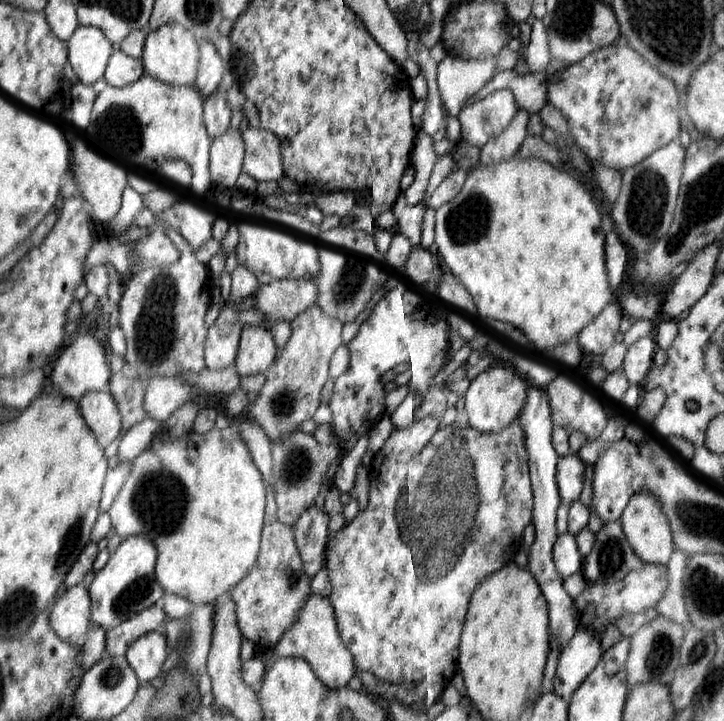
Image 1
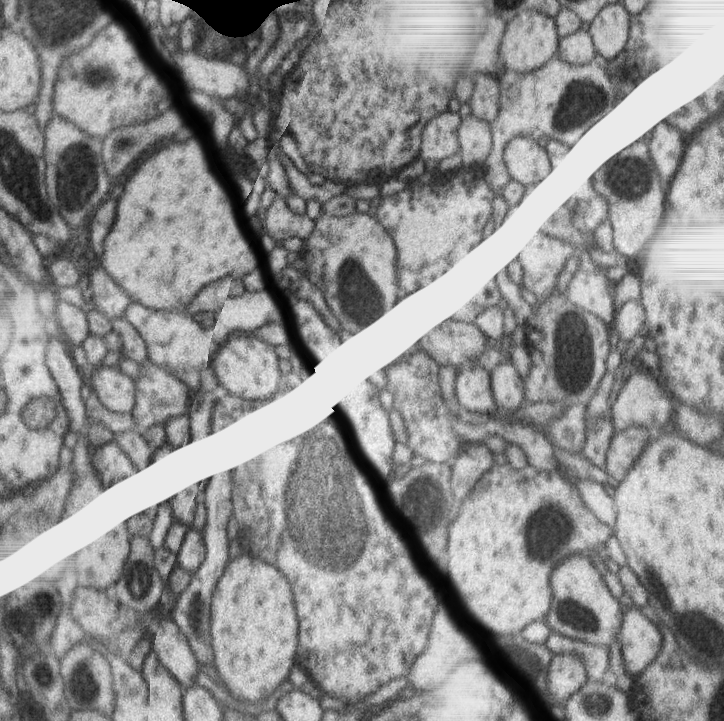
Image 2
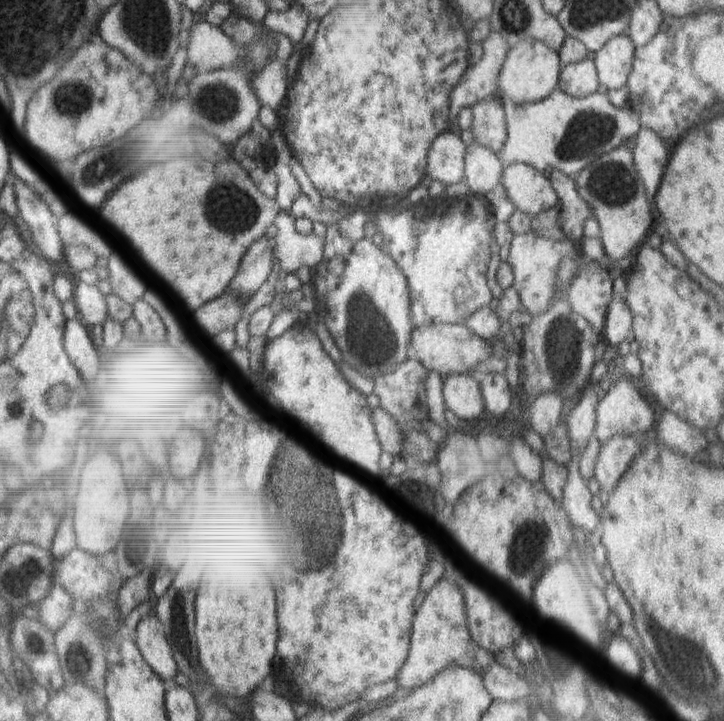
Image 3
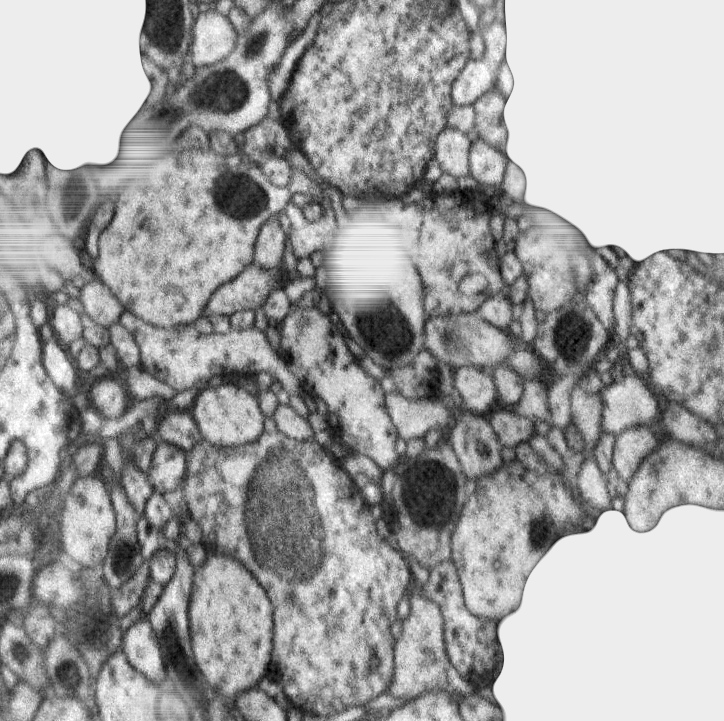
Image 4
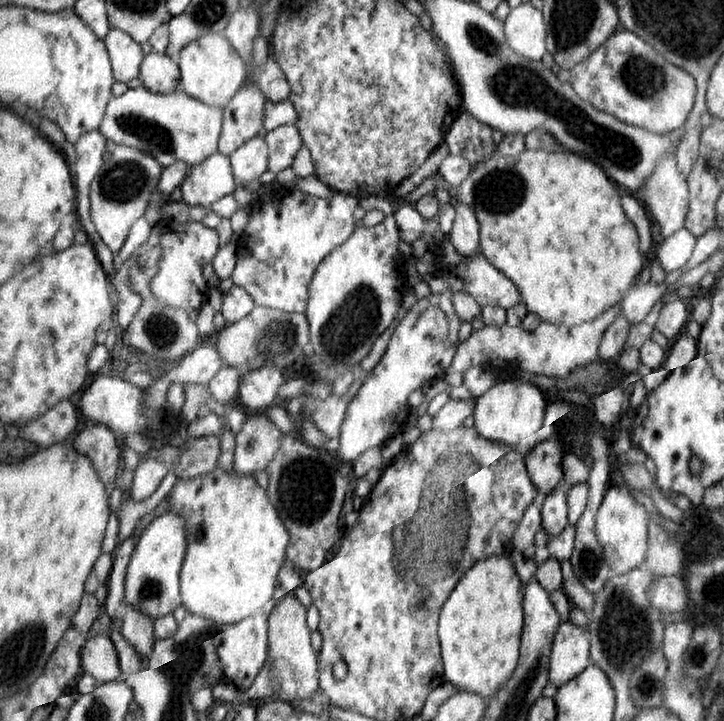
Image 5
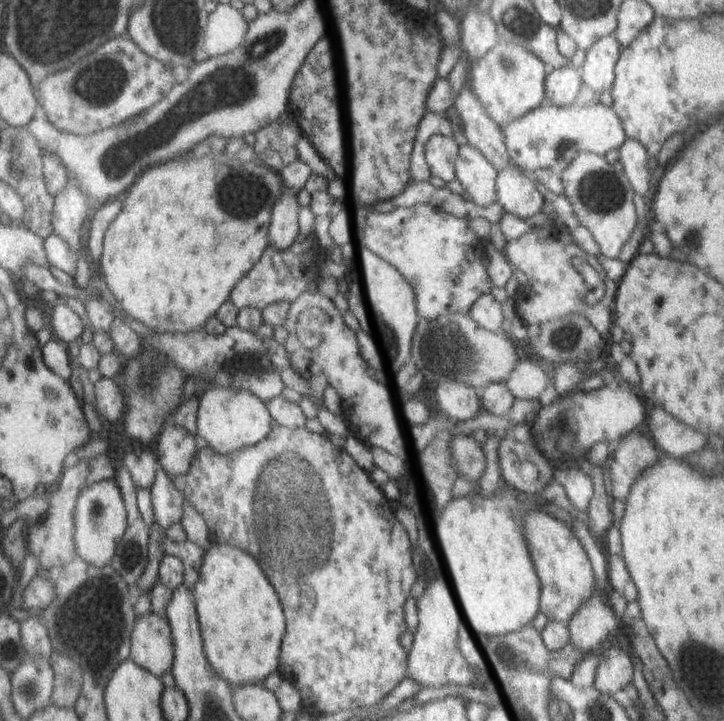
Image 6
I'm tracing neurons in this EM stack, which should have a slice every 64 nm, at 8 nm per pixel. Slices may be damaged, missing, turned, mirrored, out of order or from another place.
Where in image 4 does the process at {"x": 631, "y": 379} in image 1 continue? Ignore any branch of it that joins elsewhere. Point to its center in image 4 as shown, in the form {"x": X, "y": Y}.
{"x": 69, "y": 326}

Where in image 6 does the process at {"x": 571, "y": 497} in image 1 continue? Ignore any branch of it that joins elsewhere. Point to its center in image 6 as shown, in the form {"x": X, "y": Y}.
{"x": 176, "y": 447}

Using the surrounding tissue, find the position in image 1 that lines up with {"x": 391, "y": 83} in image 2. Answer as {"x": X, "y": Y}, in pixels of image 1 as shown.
{"x": 313, "y": 89}

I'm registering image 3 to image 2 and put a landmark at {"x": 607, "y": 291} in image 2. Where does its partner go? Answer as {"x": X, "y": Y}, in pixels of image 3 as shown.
{"x": 599, "y": 295}

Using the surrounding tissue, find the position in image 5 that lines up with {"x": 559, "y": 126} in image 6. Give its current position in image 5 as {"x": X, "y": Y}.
{"x": 166, "y": 119}

